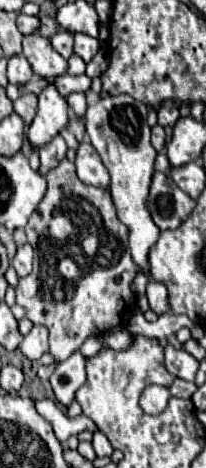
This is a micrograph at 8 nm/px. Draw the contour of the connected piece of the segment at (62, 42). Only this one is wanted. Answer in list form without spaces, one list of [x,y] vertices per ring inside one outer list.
[[[58,31],[54,37],[52,37],[52,47],[64,57],[68,59],[72,55],[72,45],[74,45],[74,35],[68,33],[68,31]]]

